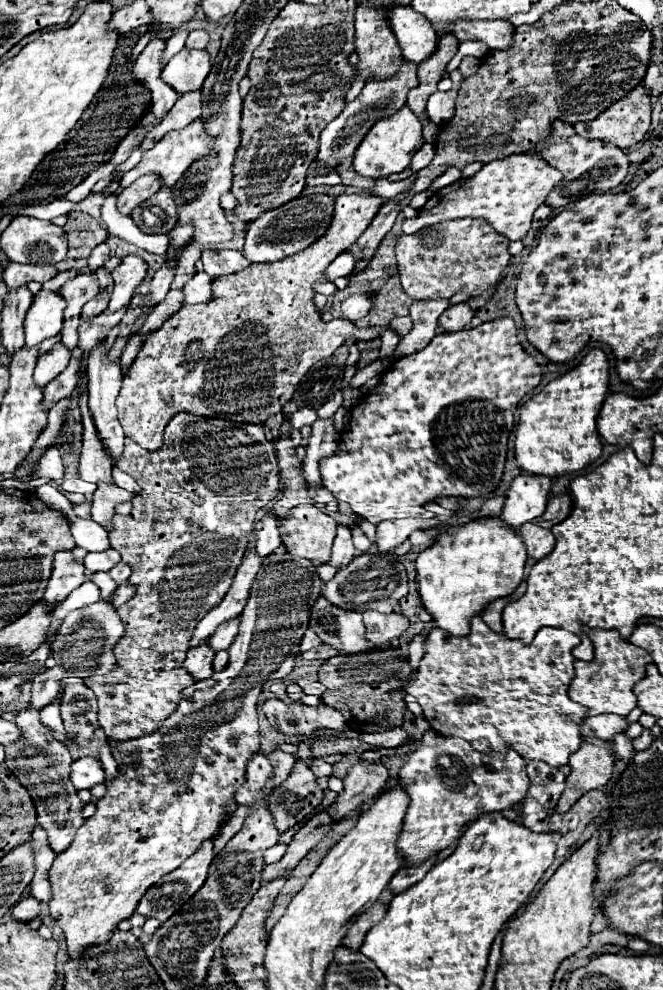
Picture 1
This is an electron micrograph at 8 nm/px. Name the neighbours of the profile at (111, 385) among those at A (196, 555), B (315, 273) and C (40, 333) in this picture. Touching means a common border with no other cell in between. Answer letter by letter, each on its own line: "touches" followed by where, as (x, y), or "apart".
A: touches (123, 450)
B: touches (116, 410)
C: apart

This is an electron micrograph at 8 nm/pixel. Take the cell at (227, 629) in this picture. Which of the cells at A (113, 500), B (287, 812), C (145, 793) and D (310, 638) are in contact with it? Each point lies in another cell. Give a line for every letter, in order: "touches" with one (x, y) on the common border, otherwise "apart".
A: apart
B: apart
C: touches (237, 634)
D: apart

